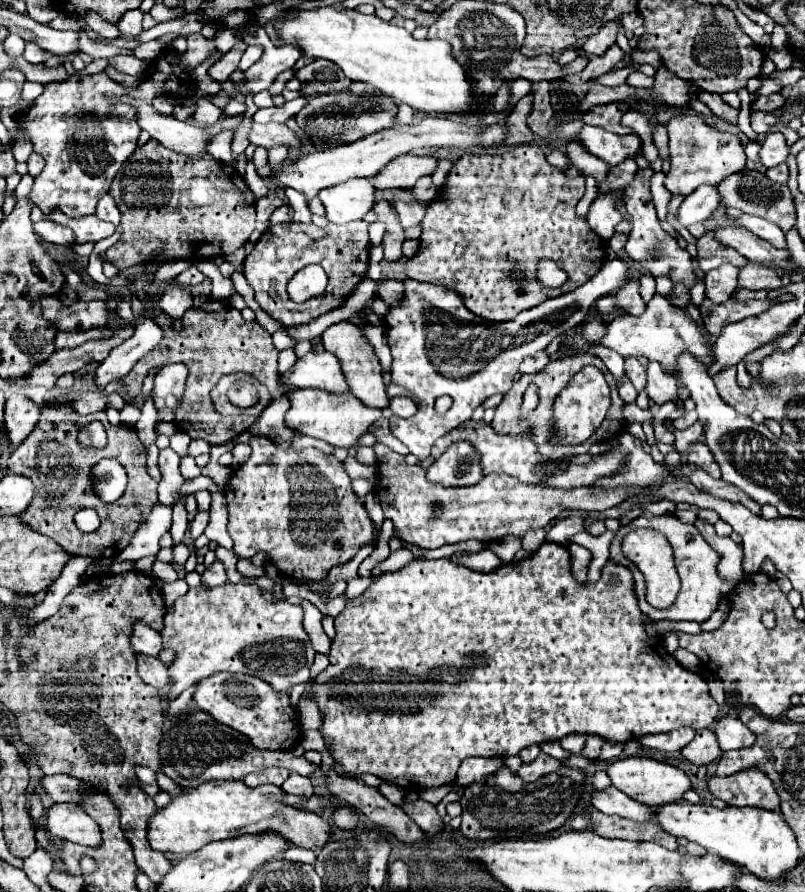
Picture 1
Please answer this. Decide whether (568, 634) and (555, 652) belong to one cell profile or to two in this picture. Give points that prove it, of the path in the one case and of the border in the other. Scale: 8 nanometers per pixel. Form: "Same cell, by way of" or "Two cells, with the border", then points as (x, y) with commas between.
Same cell, by way of (562, 644)

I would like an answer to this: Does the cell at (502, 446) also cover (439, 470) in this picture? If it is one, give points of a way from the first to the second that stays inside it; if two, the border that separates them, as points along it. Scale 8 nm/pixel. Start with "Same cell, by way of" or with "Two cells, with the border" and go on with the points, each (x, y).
Two cells, with the border (434, 460), (440, 457), (442, 453), (445, 453), (446, 449), (456, 441), (470, 441), (472, 445), (475, 445), (480, 454), (485, 474)

